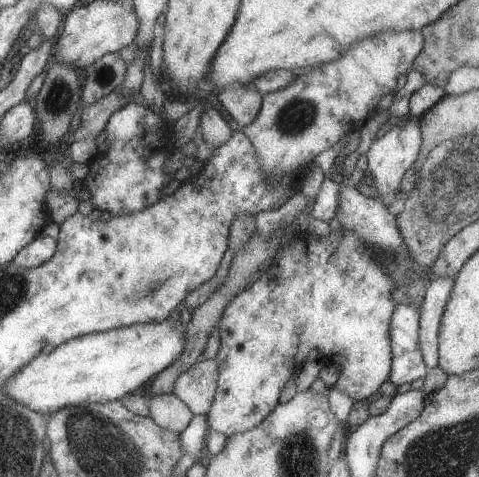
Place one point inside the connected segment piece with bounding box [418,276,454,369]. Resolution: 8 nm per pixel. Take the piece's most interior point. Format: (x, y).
(437, 291)

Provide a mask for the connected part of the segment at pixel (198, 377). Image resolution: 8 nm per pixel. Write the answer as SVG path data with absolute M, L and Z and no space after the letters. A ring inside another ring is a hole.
M215 359L195 362L173 382L173 394L194 415L205 415L211 406L217 388L217 364Z

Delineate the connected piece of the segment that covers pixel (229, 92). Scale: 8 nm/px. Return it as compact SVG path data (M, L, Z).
M246 84L227 86L225 90L218 92L216 97L227 114L241 127L253 122L262 102L262 94Z

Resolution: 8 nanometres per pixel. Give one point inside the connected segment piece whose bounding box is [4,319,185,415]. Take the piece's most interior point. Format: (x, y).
(99, 367)

